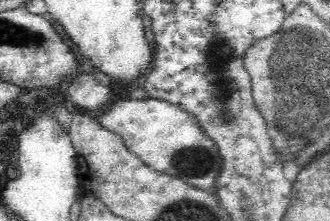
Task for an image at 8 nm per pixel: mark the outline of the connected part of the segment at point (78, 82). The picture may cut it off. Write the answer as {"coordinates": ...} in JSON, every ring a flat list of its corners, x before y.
{"coordinates":[[88,73,74,75,67,90,68,98,80,107,92,111,103,109,113,98,110,89,104,85,104,79]]}

